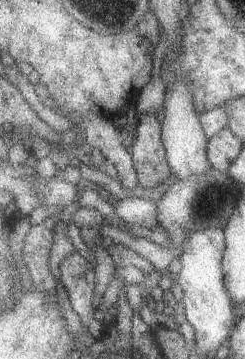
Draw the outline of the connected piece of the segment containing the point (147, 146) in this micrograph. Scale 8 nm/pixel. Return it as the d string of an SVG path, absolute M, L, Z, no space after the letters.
M147 112L140 116L136 141L130 149L139 185L150 190L173 173L162 137L162 124L155 115L155 112Z

